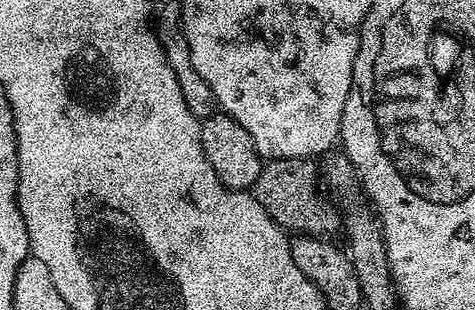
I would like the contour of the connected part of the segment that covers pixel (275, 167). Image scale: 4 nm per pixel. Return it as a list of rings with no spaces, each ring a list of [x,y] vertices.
[[[270,159],[262,166],[251,194],[286,232],[333,237],[342,226],[338,208],[327,198],[319,182],[319,167],[316,162],[307,159]]]

